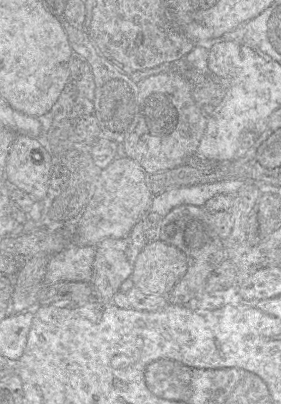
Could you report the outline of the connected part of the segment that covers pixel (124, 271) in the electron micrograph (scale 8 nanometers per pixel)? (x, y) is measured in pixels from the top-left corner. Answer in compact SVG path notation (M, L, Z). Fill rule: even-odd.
M143 218L127 237L107 238L97 245L90 283L94 300L112 301L122 283L131 277L135 261L147 244Z

